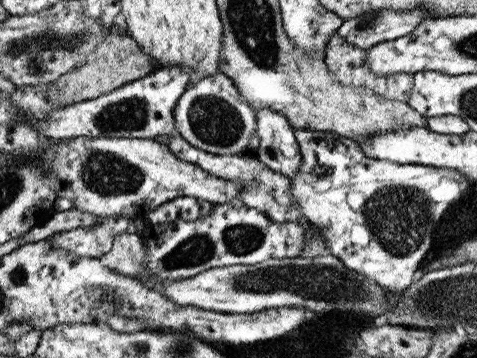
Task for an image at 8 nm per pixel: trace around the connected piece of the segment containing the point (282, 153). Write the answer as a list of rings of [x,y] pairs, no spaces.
[[[256,110],[256,129],[248,148],[239,156],[257,158],[261,164],[290,178],[303,168],[303,157],[290,122],[276,110]]]

